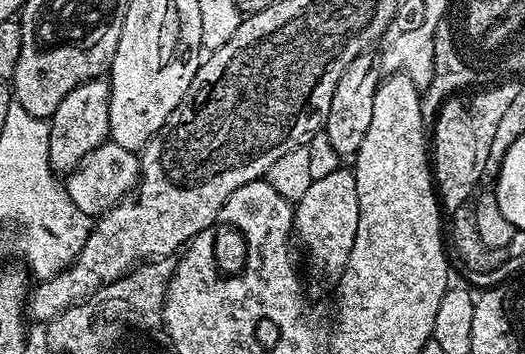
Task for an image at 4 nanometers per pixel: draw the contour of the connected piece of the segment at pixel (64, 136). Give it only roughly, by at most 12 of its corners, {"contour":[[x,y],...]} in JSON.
{"contour":[[93,78],[48,119],[48,160],[69,175],[110,137],[110,83]]}

